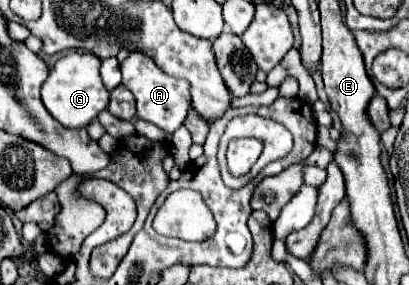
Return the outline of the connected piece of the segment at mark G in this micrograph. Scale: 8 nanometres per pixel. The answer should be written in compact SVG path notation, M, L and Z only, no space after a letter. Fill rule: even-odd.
M70 52L62 56L50 70L48 80L42 84L42 102L46 110L66 128L88 126L110 102L110 92L104 90L100 78L100 58L92 52Z

